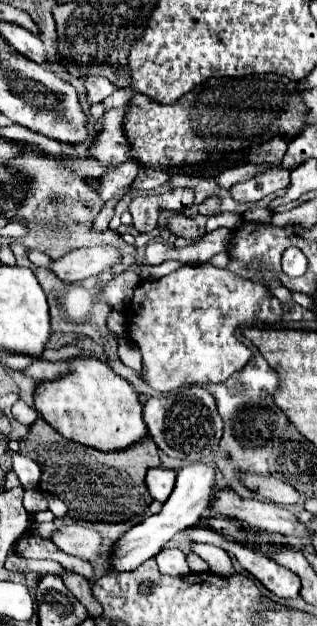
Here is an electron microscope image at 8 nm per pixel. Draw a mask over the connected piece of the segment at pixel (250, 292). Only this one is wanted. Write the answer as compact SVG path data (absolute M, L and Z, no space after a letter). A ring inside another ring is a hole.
M184 264L166 278L144 280L136 286L126 310L126 334L142 352L142 380L158 392L170 392L182 384L228 380L252 358L250 348L234 336L234 330L242 324L280 318L280 302L266 286L210 264Z

